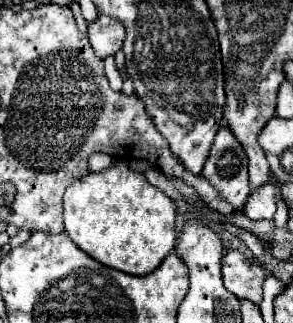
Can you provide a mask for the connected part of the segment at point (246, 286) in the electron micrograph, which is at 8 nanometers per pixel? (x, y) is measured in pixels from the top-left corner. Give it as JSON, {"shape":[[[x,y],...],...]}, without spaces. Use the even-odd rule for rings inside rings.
{"shape":[[[231,250],[223,256],[223,282],[225,288],[235,294],[237,298],[251,300],[255,304],[261,302],[263,296],[263,282],[265,282],[265,270],[259,264],[249,264],[249,260],[239,252]]]}

